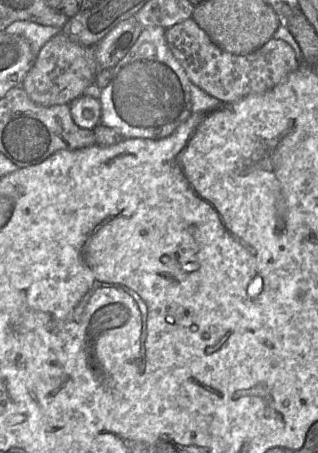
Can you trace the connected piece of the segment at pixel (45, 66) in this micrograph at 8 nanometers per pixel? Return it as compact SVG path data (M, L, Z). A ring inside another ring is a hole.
M62 30L54 35L41 48L32 68L23 80L22 86L27 96L34 103L44 107L69 105L94 82L99 71L93 47L82 46L70 40Z

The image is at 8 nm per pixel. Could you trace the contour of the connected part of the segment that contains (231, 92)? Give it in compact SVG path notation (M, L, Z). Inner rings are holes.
M193 18L186 19L167 29L166 41L190 80L222 103L234 103L251 94L263 94L300 66L294 49L282 39L271 38L252 53L236 55L215 44Z

